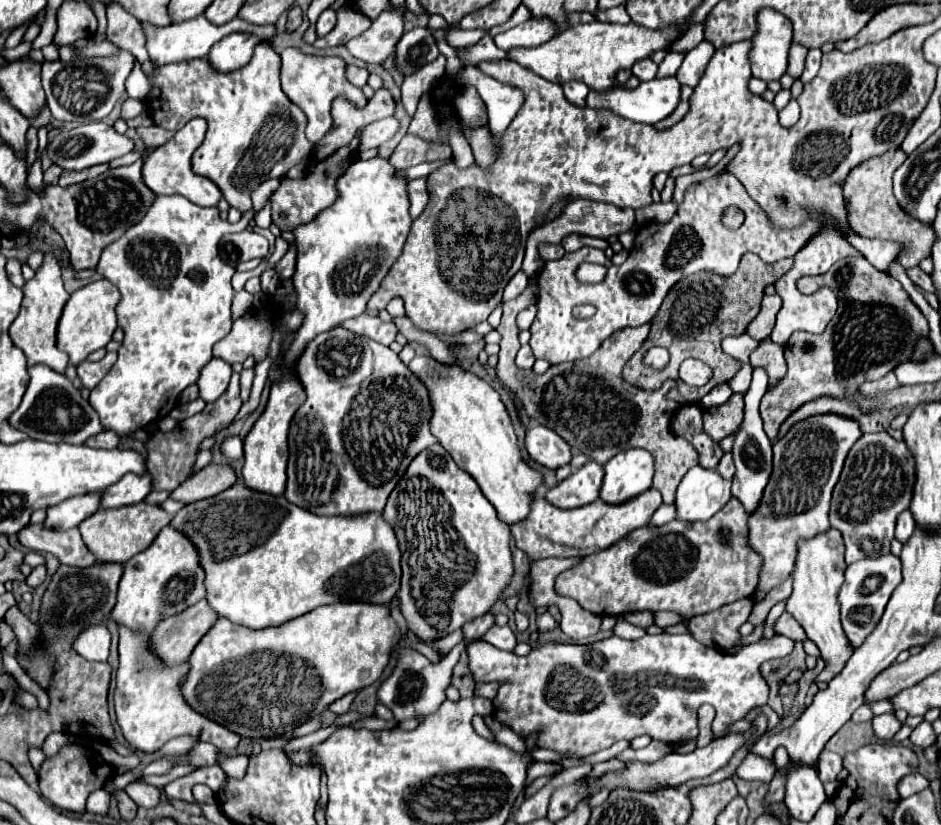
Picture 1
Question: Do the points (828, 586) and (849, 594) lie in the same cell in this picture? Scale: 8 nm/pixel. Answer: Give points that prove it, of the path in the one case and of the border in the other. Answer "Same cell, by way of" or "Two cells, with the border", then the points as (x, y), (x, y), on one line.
Two cells, with the border (846, 565), (844, 582), (837, 594), (837, 600), (840, 604), (840, 619), (843, 630), (848, 635), (849, 642), (855, 648)

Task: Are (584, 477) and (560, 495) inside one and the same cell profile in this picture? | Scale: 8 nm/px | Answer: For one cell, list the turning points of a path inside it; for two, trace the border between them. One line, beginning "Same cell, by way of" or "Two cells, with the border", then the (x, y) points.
Same cell, by way of (580, 476)

